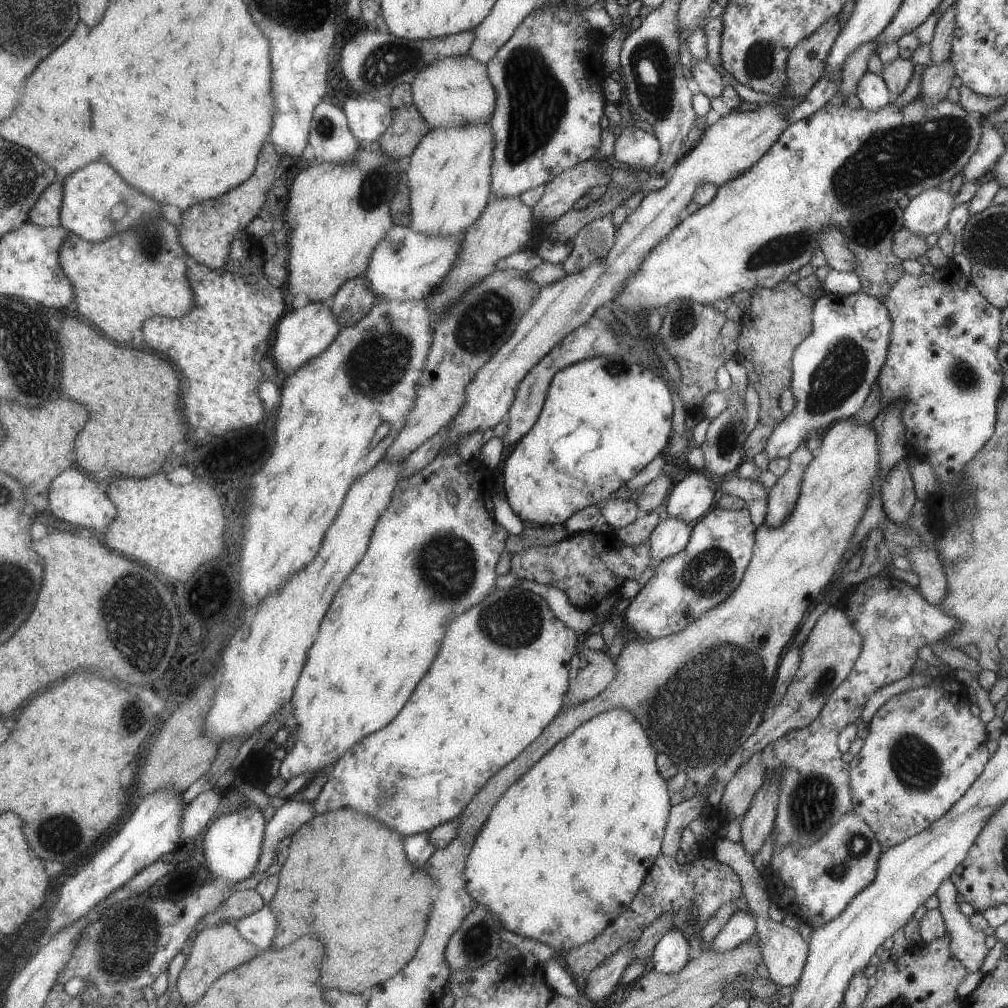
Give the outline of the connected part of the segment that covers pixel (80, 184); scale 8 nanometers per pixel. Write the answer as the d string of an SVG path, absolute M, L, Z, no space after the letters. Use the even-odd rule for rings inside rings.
M93 162L85 165L85 168L74 172L64 183L62 225L68 228L71 234L78 234L85 240L102 243L137 226L143 220L151 221L162 216L162 204L157 204L147 194L129 186L119 172L109 164ZM125 220L129 220L131 224L121 224Z

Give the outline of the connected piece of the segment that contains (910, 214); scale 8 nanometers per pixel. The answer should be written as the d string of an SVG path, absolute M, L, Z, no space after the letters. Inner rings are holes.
M985 175L972 183L963 182L955 196L948 194L945 187L928 188L927 191L920 192L909 199L906 208L902 210L903 227L923 238L931 233L940 234L953 207L971 201L979 185L989 179L990 176Z

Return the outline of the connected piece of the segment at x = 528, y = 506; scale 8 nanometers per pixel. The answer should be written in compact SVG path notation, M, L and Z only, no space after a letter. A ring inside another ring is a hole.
M601 355L595 358L590 358L579 363L572 364L560 370L554 377L548 392L544 410L539 417L539 420L533 426L532 431L525 435L519 443L516 444L512 453L504 463L504 488L513 507L513 510L524 520L525 523L535 523L542 527L558 528L565 526L567 520L577 511L583 510L591 505L597 505L602 501L609 499L611 494L615 494L621 486L628 482L643 470L648 464L651 464L661 452L667 448L667 444L673 437L673 394L667 380L654 373L651 369L647 369L643 365L629 360L627 357L619 355Z

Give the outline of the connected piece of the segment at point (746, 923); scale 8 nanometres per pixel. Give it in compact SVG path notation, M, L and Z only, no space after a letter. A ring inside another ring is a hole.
M737 909L723 925L719 934L713 939L715 952L723 952L745 942L754 934L756 928L755 916L751 910Z

